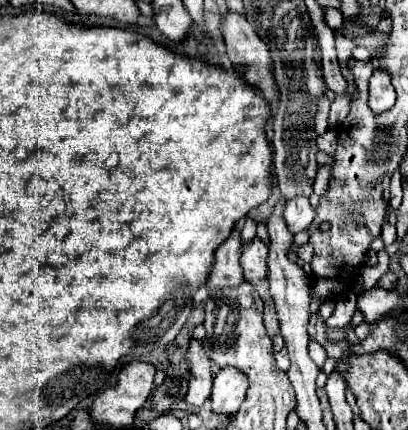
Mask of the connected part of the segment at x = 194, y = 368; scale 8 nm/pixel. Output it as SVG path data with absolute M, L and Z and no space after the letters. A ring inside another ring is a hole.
M191 341L189 345L189 363L191 363L191 379L189 379L189 391L185 395L185 401L193 409L201 409L205 399L209 399L213 375L211 375L211 361L205 355L205 349L199 341Z

